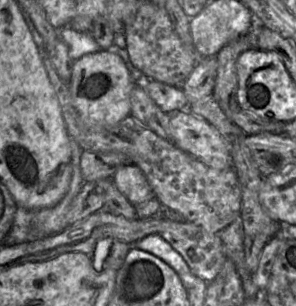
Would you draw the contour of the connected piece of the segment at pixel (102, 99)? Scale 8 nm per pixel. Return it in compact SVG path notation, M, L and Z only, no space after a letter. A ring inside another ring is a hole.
M105 50L89 53L73 60L71 75L67 81L72 103L83 125L91 130L100 130L115 125L130 116L130 93L133 85L134 80L123 59Z

